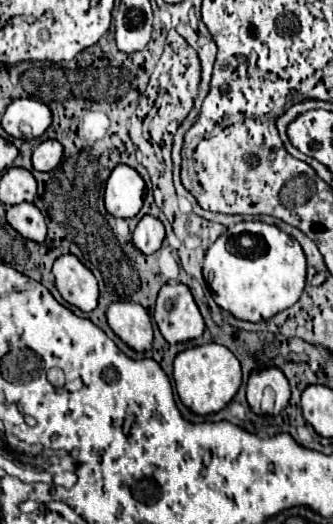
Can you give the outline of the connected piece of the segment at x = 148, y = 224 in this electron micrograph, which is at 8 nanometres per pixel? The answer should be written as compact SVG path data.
M143 216L137 224L137 228L133 230L133 244L143 252L143 254L153 254L161 248L165 238L165 226L161 224L161 220L153 218L153 216Z

